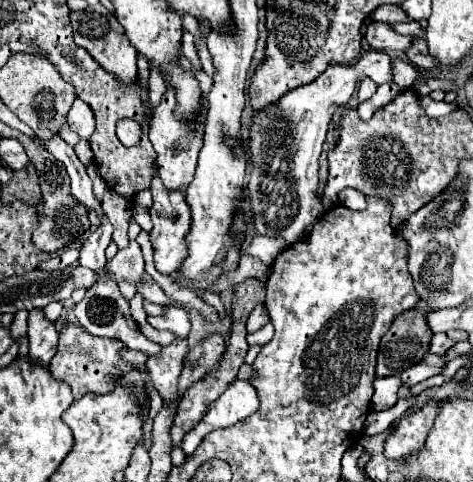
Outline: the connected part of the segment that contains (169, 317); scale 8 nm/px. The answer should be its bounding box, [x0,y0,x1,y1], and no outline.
[147,306,191,338]

